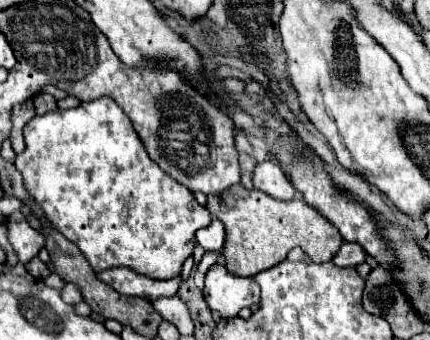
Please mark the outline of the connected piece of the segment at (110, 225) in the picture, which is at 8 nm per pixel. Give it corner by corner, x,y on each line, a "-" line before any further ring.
100,97
88,103
80,103
74,109
56,109
44,115
36,115
30,123
26,123
24,127
24,139
26,139
26,149
24,153
16,155
16,169
22,173
24,177
24,187
30,191
30,195
40,203
40,207
44,209
48,221
66,237
70,239
74,245
80,247
80,251
86,255
86,259
90,261
90,265
94,267
96,273
110,269
110,267
132,267
134,271
152,277
152,279
172,279
180,273
182,263
186,261
186,257
192,255
194,249
194,235
198,229
208,227
210,225
210,213
206,207
202,207
200,203
196,203
192,191
184,185
180,185
178,181
170,179
170,175
166,175
154,161
150,161
150,157
146,155
146,149
142,149
142,141
138,139
130,119
122,113
122,109
114,103
114,99
110,97

